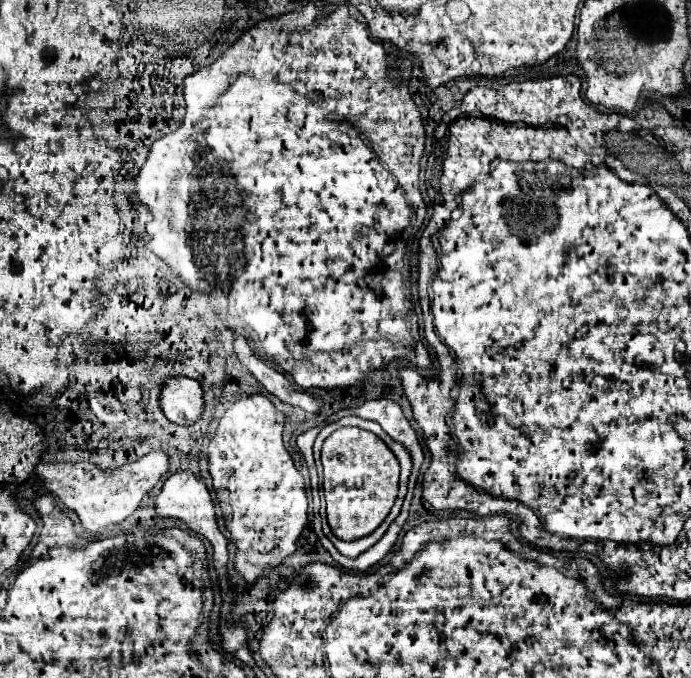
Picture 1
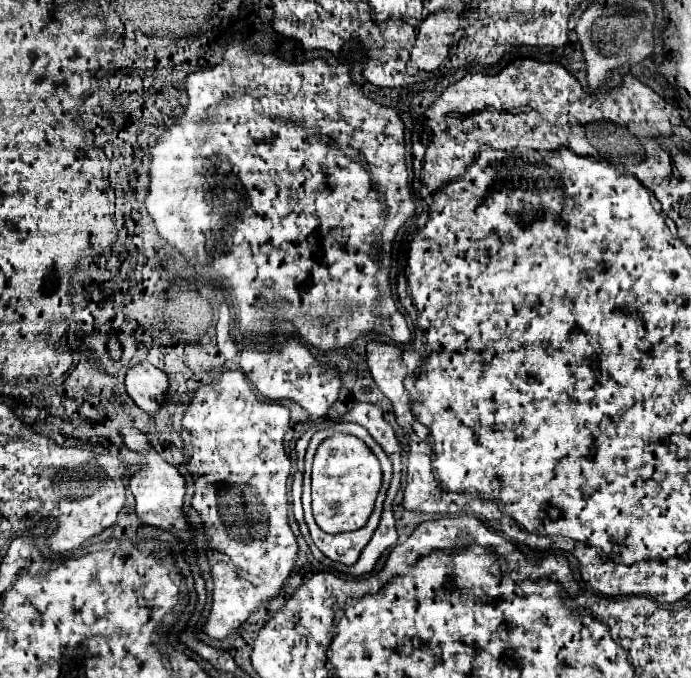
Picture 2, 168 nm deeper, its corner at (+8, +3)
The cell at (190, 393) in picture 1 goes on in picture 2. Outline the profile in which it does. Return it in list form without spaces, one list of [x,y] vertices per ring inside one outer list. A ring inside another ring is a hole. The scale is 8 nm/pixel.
[[[146,360],[126,374],[126,392],[144,412],[158,412],[166,404],[168,388],[168,374]]]

